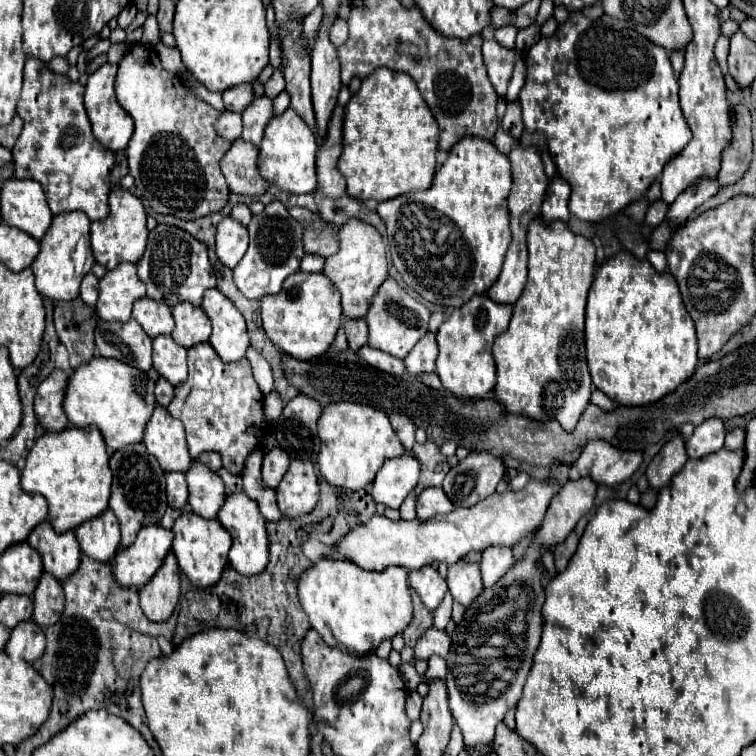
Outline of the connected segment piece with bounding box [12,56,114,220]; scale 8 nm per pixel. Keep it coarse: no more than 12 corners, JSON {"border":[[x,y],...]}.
{"border":[[30,56],[14,178],[72,176],[52,212],[110,212],[114,152],[92,134],[84,86]]}

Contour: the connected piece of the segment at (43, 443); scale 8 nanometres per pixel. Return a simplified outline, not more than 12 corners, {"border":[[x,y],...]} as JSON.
{"border":[[96,426],[42,434],[22,488],[56,532],[108,508],[112,472]]}

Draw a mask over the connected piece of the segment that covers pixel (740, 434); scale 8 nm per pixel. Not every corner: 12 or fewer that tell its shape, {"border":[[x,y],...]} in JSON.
{"border":[[734,428],[726,434],[726,450],[744,448],[744,430]]}

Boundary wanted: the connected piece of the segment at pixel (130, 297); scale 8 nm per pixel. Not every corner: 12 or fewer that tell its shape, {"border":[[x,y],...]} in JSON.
{"border":[[134,264],[104,274],[98,292],[102,320],[128,322],[146,296]]}

